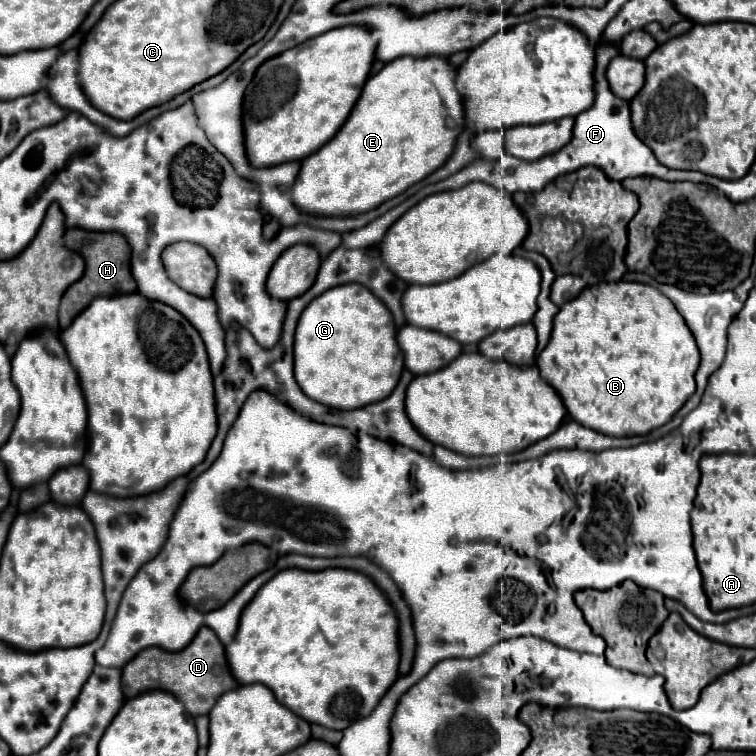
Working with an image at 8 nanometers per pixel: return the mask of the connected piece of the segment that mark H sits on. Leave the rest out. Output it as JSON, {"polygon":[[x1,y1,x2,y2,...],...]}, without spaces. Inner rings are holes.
{"polygon":[[69,230,67,232,67,246,75,248,81,252,83,258,87,258,87,270,81,280,71,284,67,292,61,298,61,308,59,308,59,328,67,328,75,316,77,316,77,306,87,308,91,298,95,296,115,296,115,294,127,294,135,292,137,284,131,274,131,248,125,240,123,234,117,232,87,232,87,230]]}

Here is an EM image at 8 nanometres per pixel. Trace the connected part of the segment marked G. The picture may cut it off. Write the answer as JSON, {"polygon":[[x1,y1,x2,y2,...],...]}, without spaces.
{"polygon":[[341,284,311,300,303,310,295,332,295,378,301,390,331,408,351,410,389,396,403,372,403,352,395,340,395,322,389,308,363,284]]}

